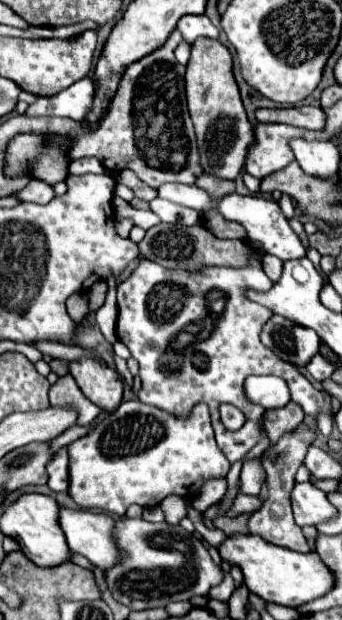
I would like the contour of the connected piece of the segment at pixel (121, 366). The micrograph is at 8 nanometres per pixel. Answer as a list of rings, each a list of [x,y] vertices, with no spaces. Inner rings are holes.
[[[114,354],[114,360],[115,360],[115,365],[116,365],[116,370],[120,374],[120,376],[123,378],[123,380],[129,385],[133,385],[134,377],[130,373],[126,360],[118,357],[117,355]]]

